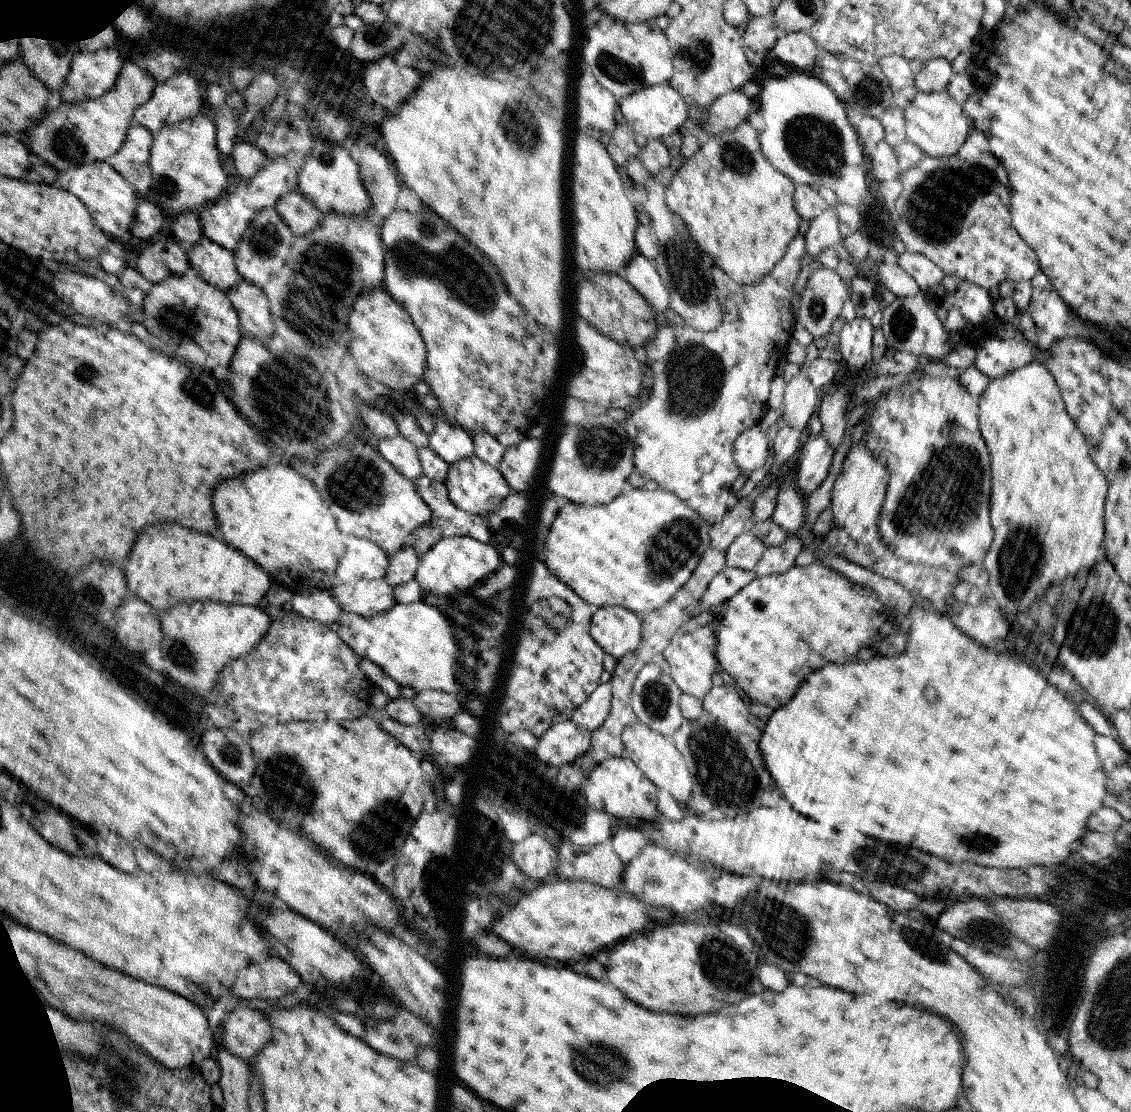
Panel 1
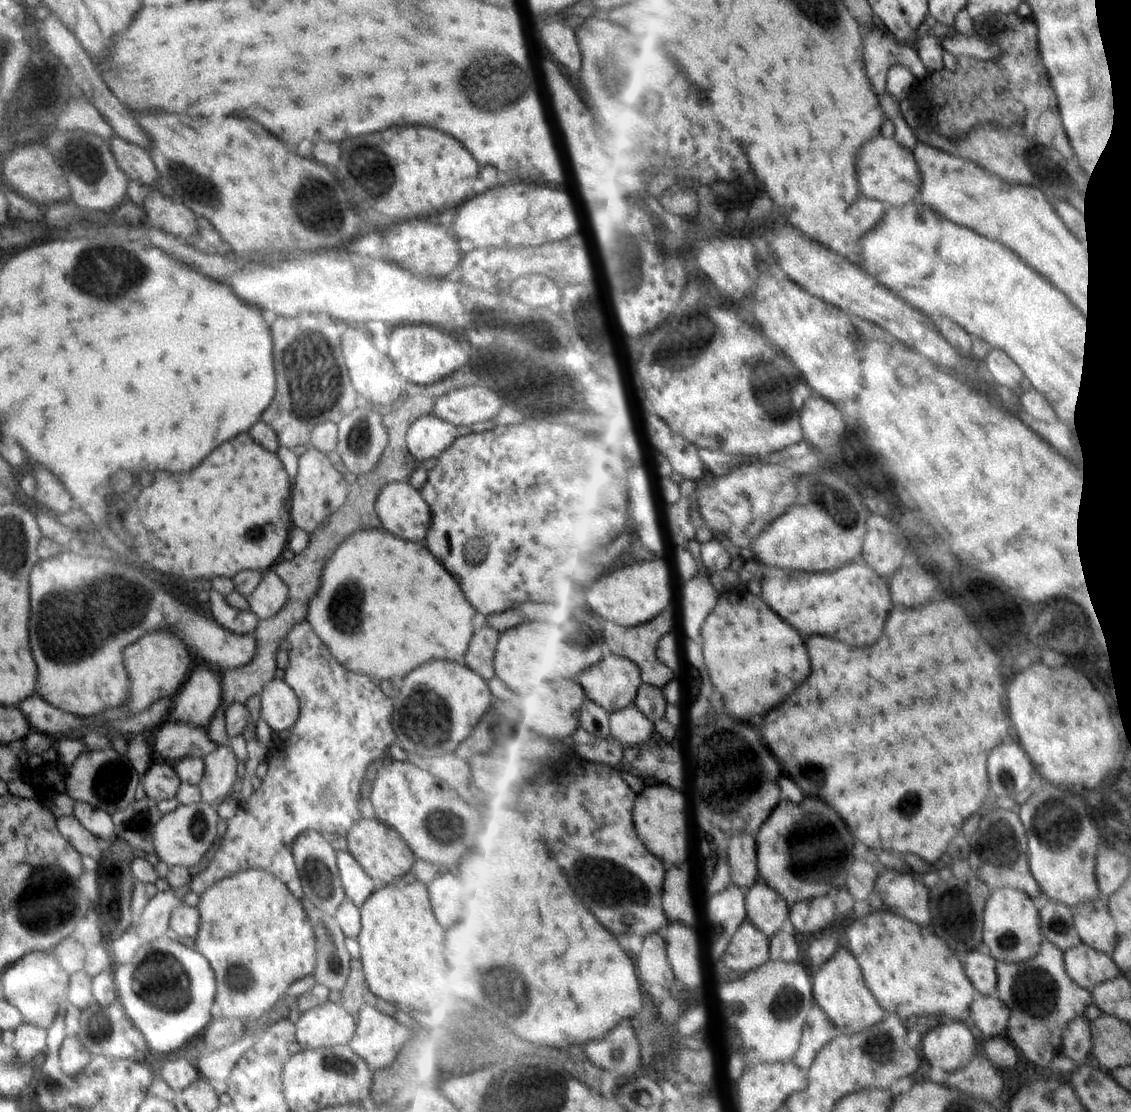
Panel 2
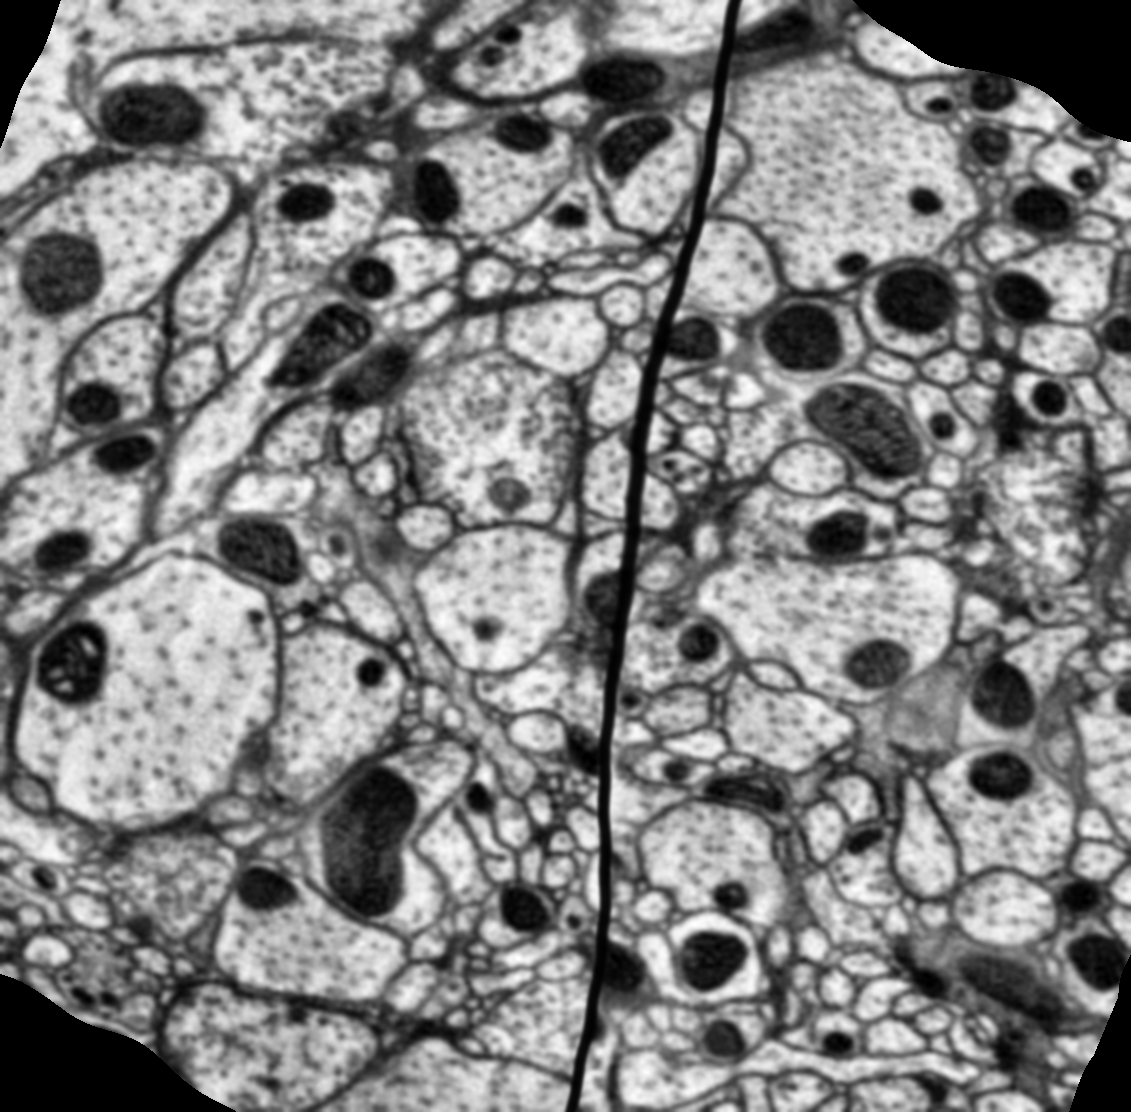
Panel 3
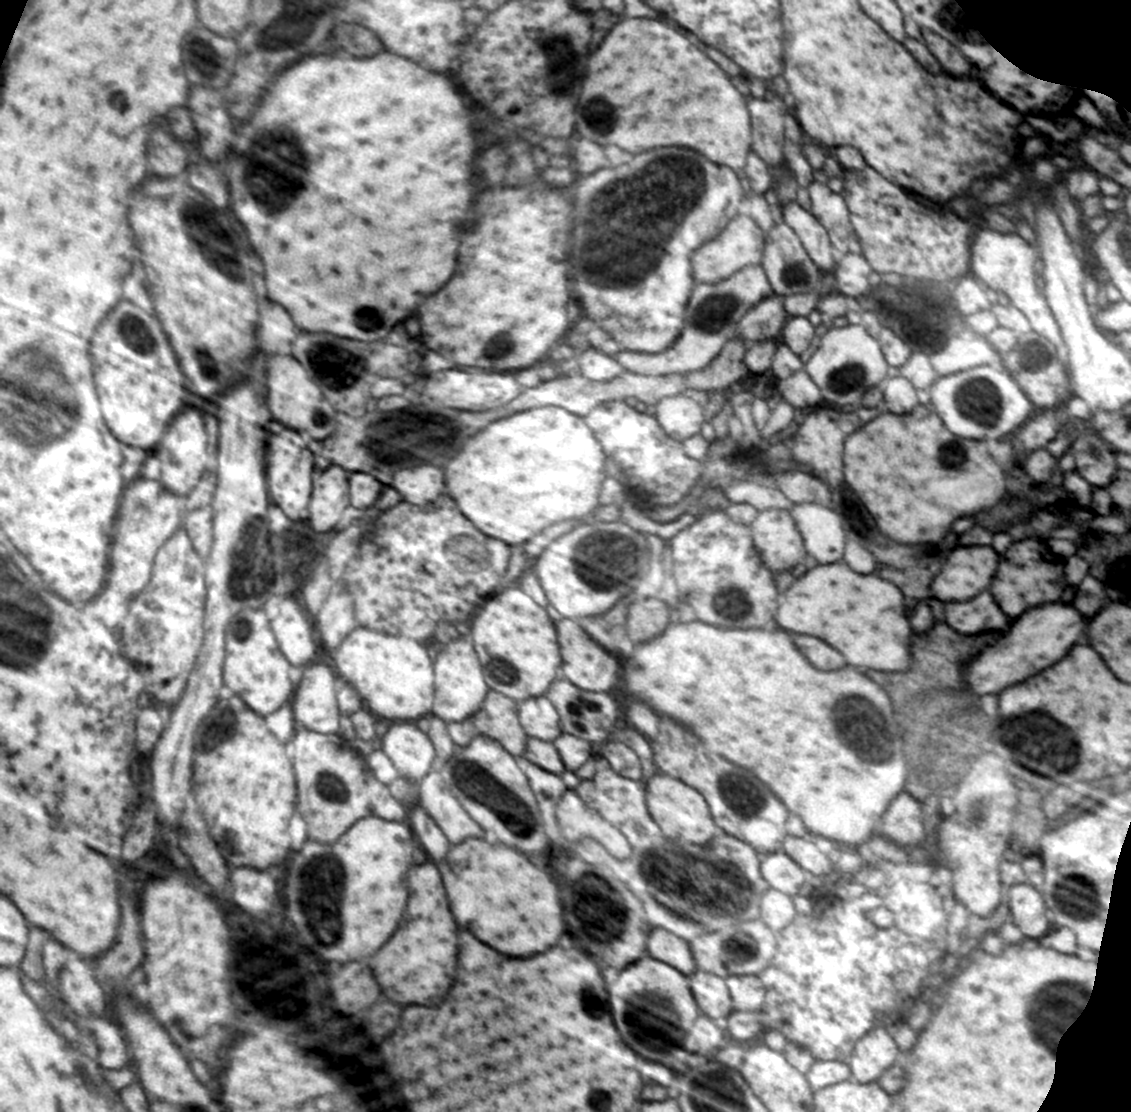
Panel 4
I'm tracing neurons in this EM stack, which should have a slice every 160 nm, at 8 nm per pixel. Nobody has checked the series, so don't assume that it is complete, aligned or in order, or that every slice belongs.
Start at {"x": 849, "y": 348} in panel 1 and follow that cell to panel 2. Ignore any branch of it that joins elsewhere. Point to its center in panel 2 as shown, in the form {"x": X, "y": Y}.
{"x": 162, "y": 783}

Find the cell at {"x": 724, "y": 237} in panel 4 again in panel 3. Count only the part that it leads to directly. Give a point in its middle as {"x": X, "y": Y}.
{"x": 446, "y": 841}

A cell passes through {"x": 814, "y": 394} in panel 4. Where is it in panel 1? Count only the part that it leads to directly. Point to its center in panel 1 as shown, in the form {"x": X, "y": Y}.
{"x": 800, "y": 401}

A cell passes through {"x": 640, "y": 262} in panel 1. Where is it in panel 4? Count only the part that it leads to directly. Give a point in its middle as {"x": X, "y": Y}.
{"x": 819, "y": 526}

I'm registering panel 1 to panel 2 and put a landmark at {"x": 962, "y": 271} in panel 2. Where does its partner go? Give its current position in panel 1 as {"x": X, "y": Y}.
{"x": 129, "y": 940}

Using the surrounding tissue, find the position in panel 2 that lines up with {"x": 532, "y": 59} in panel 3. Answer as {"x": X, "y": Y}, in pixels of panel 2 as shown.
{"x": 855, "y": 368}

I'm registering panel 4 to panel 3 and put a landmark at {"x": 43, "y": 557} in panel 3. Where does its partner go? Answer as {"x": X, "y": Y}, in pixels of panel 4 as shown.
{"x": 191, "y": 189}

